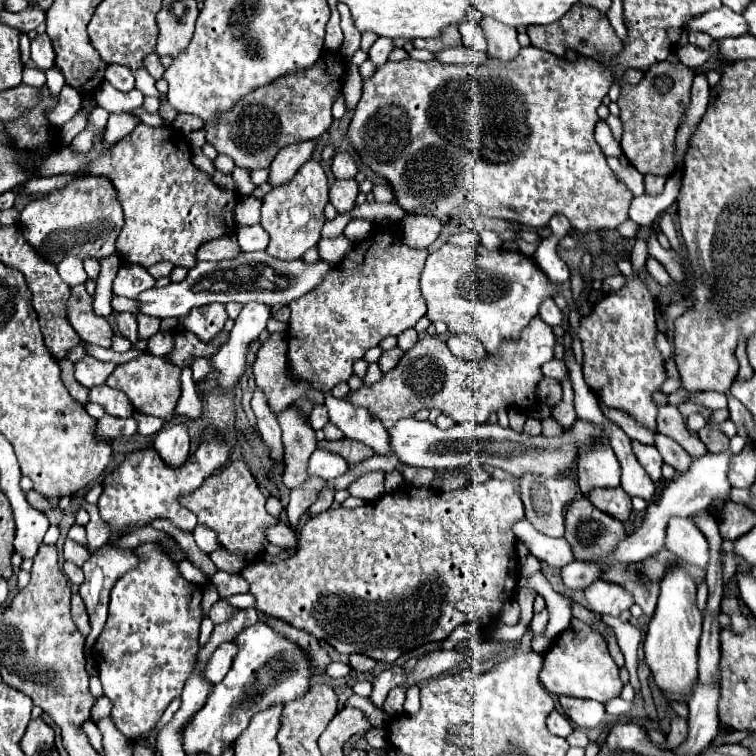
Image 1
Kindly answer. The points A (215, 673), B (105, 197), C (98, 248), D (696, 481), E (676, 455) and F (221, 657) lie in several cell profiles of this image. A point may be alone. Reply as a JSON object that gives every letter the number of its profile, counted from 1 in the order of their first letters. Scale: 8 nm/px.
{"A":1,"B":2,"C":2,"D":3,"E":4,"F":1}

